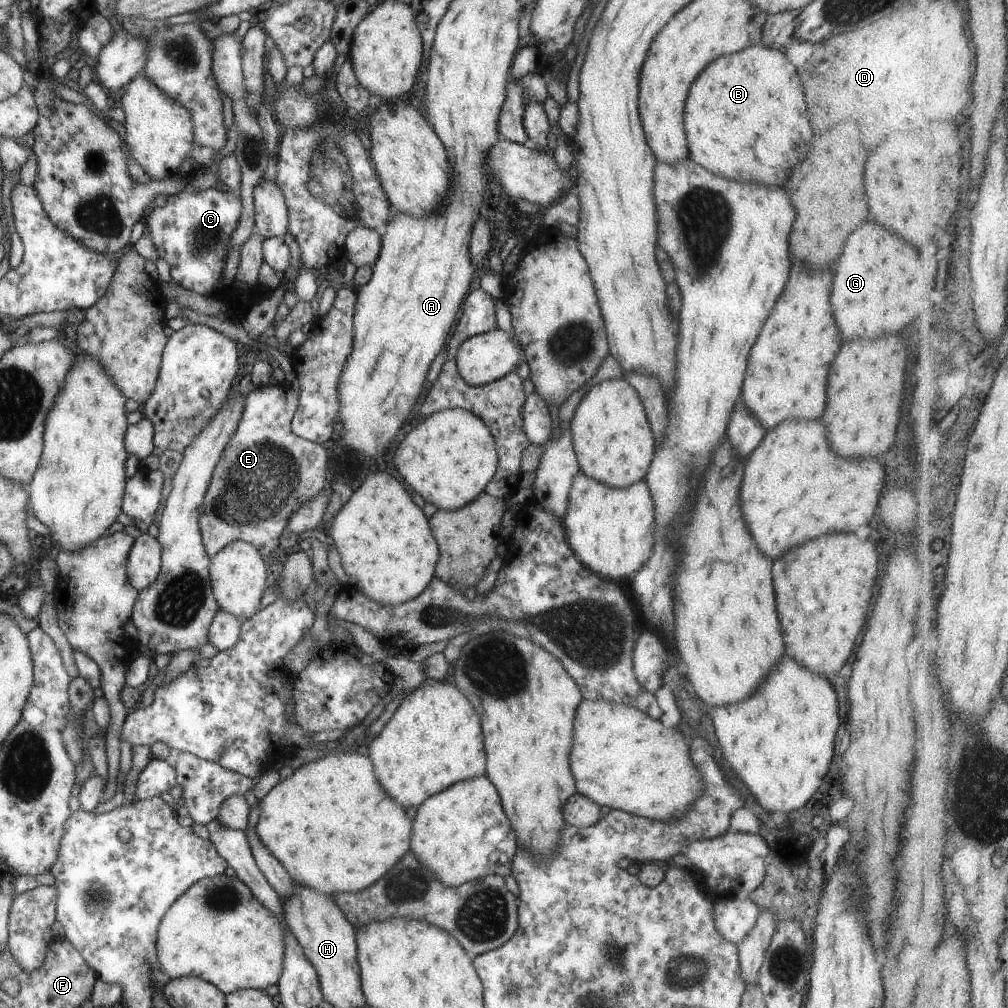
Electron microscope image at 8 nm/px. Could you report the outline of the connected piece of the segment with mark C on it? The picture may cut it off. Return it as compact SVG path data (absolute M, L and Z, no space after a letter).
M232 155L223 157L217 164L216 172L218 181L231 191L216 190L215 187L205 190L183 188L177 194L167 195L164 206L153 205L146 218L148 235L158 256L169 264L172 280L191 292L205 296L209 296L215 288L222 288L219 278L229 250L231 233L242 210L239 192L241 171L236 159Z

